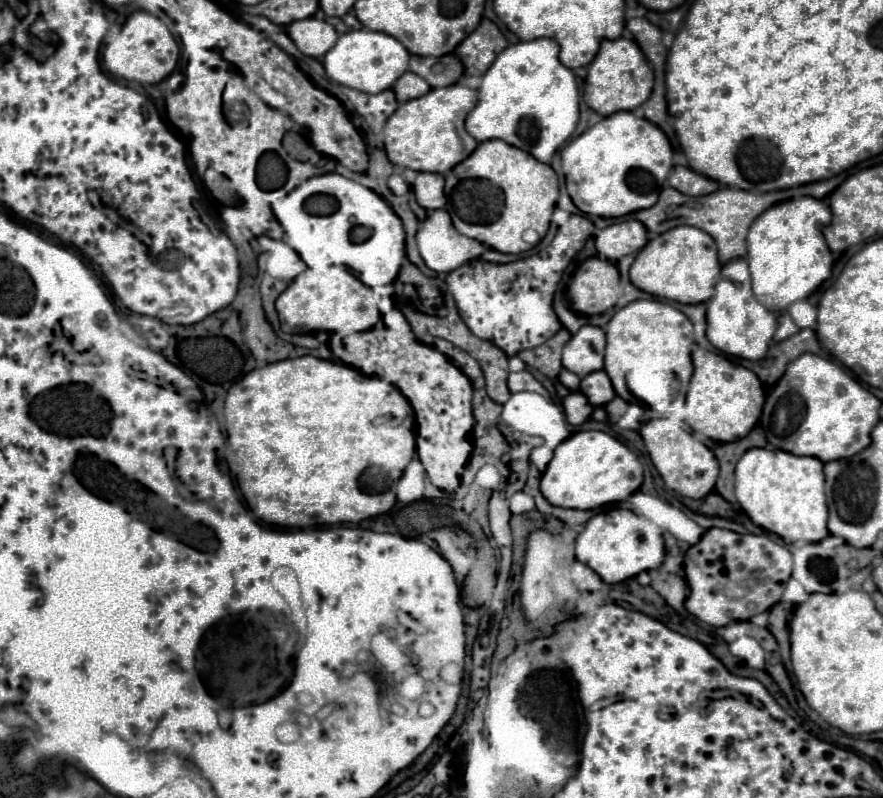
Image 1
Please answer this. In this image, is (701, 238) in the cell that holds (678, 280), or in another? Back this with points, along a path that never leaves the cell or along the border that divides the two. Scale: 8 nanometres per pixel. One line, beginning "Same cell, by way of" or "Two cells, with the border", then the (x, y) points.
Same cell, by way of (690, 259)

